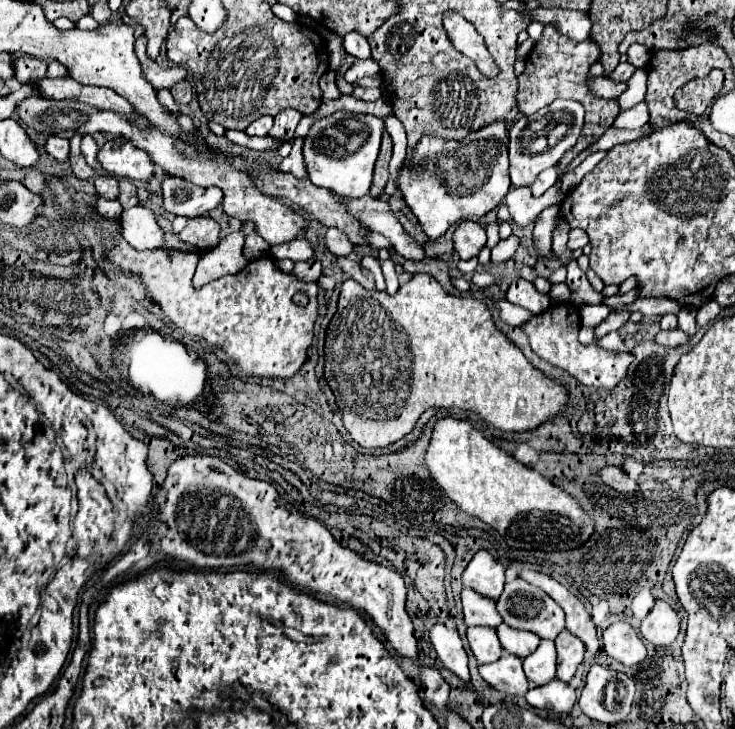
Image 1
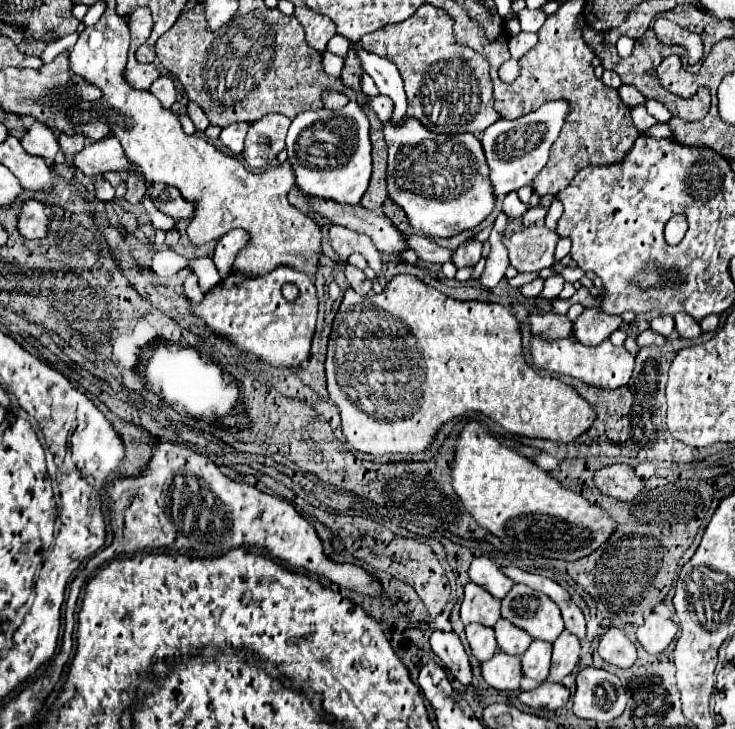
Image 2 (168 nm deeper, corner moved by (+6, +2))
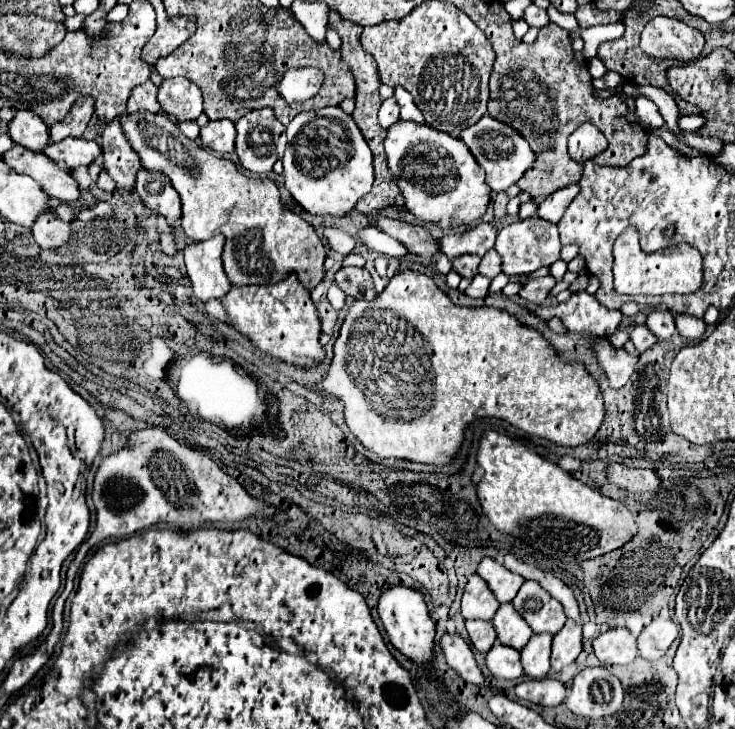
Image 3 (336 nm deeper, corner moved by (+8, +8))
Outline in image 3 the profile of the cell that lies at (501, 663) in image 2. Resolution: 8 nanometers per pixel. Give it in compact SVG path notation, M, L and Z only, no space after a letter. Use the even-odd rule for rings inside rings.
M496 641L494 647L486 653L486 667L496 679L518 679L522 675L520 651Z

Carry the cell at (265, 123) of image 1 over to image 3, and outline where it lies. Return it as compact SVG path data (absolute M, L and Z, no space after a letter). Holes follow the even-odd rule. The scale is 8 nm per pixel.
M228 119L210 121L206 127L200 129L200 139L202 139L202 145L212 151L230 153L234 151L234 141L236 141L234 123Z

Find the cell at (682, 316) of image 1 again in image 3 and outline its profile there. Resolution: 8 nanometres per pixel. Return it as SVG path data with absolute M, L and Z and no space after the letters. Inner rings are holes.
M676 315L676 329L682 337L688 337L688 339L700 339L704 329L706 329L706 323L698 317L688 317L688 315Z

